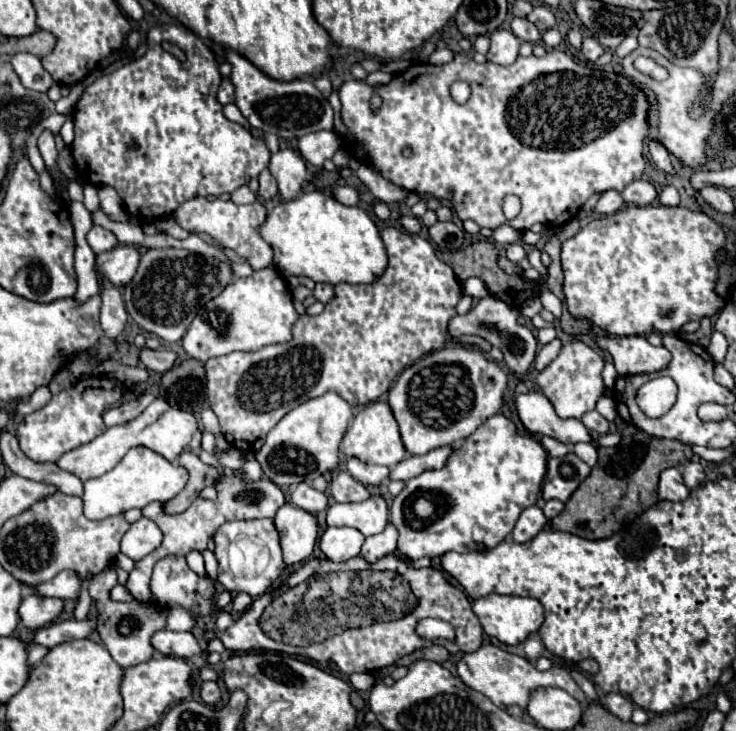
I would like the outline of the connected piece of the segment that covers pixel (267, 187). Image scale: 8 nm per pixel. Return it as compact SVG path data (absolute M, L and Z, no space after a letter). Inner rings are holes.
M260 173L260 189L258 189L258 195L262 199L272 199L272 197L278 195L276 179L270 173Z

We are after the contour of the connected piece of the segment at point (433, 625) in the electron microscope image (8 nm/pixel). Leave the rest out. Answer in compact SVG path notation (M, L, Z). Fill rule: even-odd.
M424 619L424 621L420 621L416 631L424 639L440 639L440 637L452 639L454 637L452 627L448 623L444 623L444 621L440 621L440 619Z

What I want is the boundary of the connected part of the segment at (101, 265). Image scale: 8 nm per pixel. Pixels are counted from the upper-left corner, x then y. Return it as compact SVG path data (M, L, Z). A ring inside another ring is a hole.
M120 245L116 249L96 255L96 271L104 281L116 287L124 287L136 273L140 255L132 245Z

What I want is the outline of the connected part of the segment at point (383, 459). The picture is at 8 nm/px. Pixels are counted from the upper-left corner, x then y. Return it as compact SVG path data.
M374 401L364 405L356 417L352 419L352 423L348 425L342 443L340 443L340 451L346 457L356 457L364 463L374 463L374 465L386 465L392 467L396 463L400 463L406 457L400 433L398 433L398 425L396 419L392 417L390 405L386 401Z

